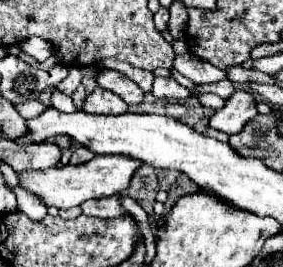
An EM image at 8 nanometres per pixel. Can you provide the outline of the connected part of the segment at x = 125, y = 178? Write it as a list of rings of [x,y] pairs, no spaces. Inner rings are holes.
[[[95,155],[91,161],[81,165],[57,165],[45,171],[19,173],[21,187],[37,193],[45,205],[55,205],[59,209],[79,207],[87,199],[103,199],[121,193],[129,187],[133,173],[139,169],[139,159],[129,159],[123,155]]]

